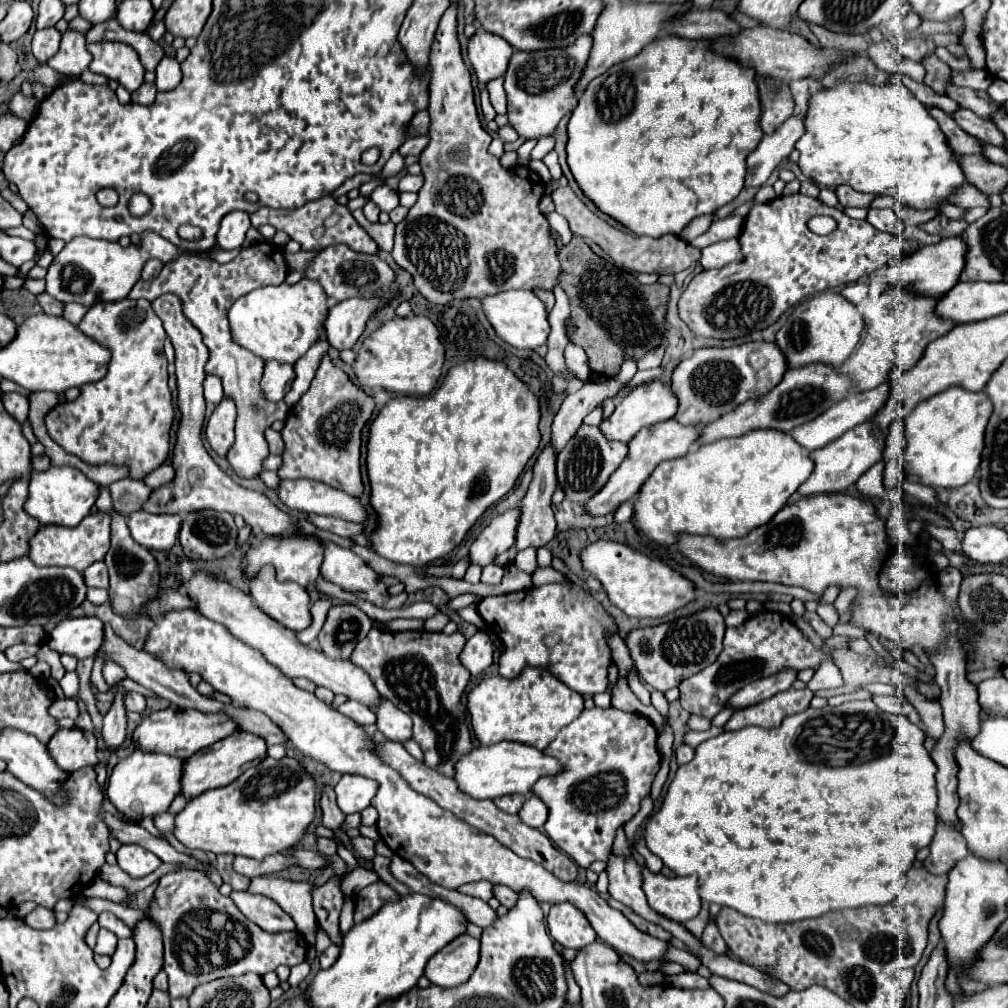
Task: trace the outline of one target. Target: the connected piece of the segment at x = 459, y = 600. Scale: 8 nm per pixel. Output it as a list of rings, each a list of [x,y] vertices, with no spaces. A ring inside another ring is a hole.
[[[464,593],[464,595],[458,595],[458,597],[450,599],[450,607],[452,609],[462,609],[462,607],[468,607],[468,605],[478,605],[478,601],[480,601],[478,595]]]

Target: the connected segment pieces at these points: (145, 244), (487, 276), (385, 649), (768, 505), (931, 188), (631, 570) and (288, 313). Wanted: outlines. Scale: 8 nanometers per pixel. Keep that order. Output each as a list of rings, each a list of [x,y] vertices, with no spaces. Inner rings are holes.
[[[154,233],[142,235],[140,247],[134,247],[134,245],[120,247],[120,243],[78,237],[66,243],[66,247],[50,263],[48,275],[46,275],[46,291],[62,303],[76,301],[82,305],[92,305],[96,299],[120,301],[120,299],[126,299],[126,295],[130,293],[130,287],[134,287],[134,283],[140,279],[140,271],[148,259],[158,257],[162,263],[172,263],[180,255],[182,255],[180,247],[172,245],[170,241]]]
[[[454,3],[438,25],[438,35],[430,53],[428,111],[430,145],[420,155],[422,175],[426,181],[408,217],[396,225],[396,239],[392,249],[394,261],[412,275],[416,291],[434,305],[444,305],[452,299],[494,295],[508,289],[534,291],[540,287],[544,291],[552,291],[560,283],[562,269],[556,241],[550,235],[548,219],[538,209],[538,203],[544,195],[544,183],[530,167],[516,165],[512,169],[504,169],[500,161],[488,153],[490,135],[480,125],[470,71],[466,69],[460,55]]]
[[[370,629],[352,655],[352,663],[370,675],[378,693],[412,717],[412,737],[424,753],[424,763],[446,777],[452,777],[454,763],[472,747],[466,715],[460,711],[460,697],[470,679],[470,673],[458,659],[464,643],[462,633],[386,633]]]
[[[756,429],[742,437],[718,439],[714,443],[700,445],[696,451],[690,451],[684,457],[662,461],[652,471],[648,481],[642,485],[638,499],[634,501],[636,527],[644,531],[646,537],[666,547],[674,543],[678,531],[688,531],[696,535],[714,535],[718,539],[742,537],[748,535],[752,529],[768,523],[786,505],[788,497],[800,487],[800,483],[810,477],[812,469],[814,463],[808,457],[808,451],[802,449],[792,439],[790,433],[778,429]]]
[[[838,83],[832,89],[824,89],[814,93],[808,99],[808,111],[804,115],[804,135],[796,141],[796,149],[800,151],[800,161],[798,167],[802,171],[804,177],[808,177],[810,181],[824,185],[824,187],[838,187],[838,185],[850,185],[856,191],[862,193],[876,193],[876,195],[892,195],[896,197],[900,203],[906,203],[910,207],[916,209],[926,209],[926,207],[940,207],[940,203],[948,203],[948,195],[966,183],[966,177],[962,175],[962,169],[958,167],[958,163],[954,163],[954,153],[950,151],[950,147],[946,147],[946,139],[942,135],[942,131],[938,131],[938,123],[934,123],[934,119],[930,117],[930,113],[926,111],[926,107],[900,83],[886,83],[886,85],[870,85],[870,83]]]
[[[598,539],[586,545],[580,551],[580,561],[584,569],[590,571],[602,583],[610,601],[628,617],[664,617],[666,613],[684,607],[688,601],[696,597],[692,581],[672,571],[660,559],[638,553],[632,547],[616,541]]]
[[[302,279],[296,285],[268,285],[250,291],[234,301],[228,309],[228,323],[232,341],[264,361],[274,359],[280,363],[296,363],[320,335],[328,315],[328,295],[312,279]]]

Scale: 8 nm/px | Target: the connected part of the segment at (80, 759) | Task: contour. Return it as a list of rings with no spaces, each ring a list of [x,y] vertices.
[[[60,729],[48,743],[50,755],[58,759],[58,765],[68,771],[78,771],[88,765],[96,765],[96,737],[90,731]]]

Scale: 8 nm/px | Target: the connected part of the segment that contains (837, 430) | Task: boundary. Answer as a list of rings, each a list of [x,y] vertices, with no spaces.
[[[882,383],[874,389],[868,389],[868,391],[862,391],[862,393],[852,393],[848,399],[842,399],[840,403],[836,403],[834,407],[830,407],[830,411],[824,411],[818,419],[812,419],[810,423],[804,423],[802,427],[796,427],[792,431],[794,439],[806,447],[808,451],[816,451],[816,449],[822,449],[826,447],[830,441],[838,439],[840,435],[844,435],[848,429],[860,425],[860,423],[866,423],[870,421],[884,405],[886,405],[886,399],[890,395],[890,383]]]

